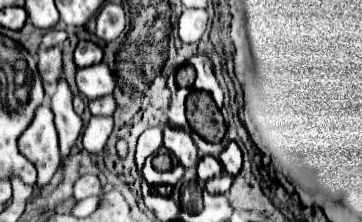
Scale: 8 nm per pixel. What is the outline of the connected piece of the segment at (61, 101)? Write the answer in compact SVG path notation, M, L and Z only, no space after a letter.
M65 78L57 84L57 92L53 96L51 110L55 114L55 126L59 132L61 158L69 158L71 146L75 146L77 138L83 132L83 120L79 114L75 114L75 110L71 106L71 90L69 90Z

